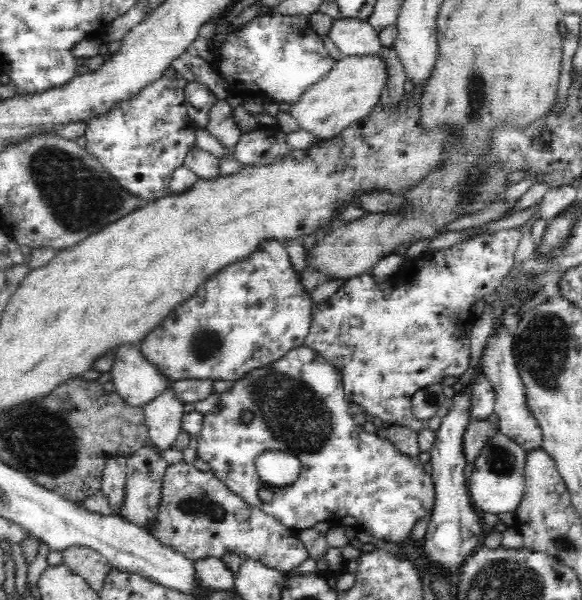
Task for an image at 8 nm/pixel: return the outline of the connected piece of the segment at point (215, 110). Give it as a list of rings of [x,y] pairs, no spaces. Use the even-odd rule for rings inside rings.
[[[219,99],[210,109],[206,129],[224,148],[235,148],[243,134],[234,121],[234,108],[225,99]]]

